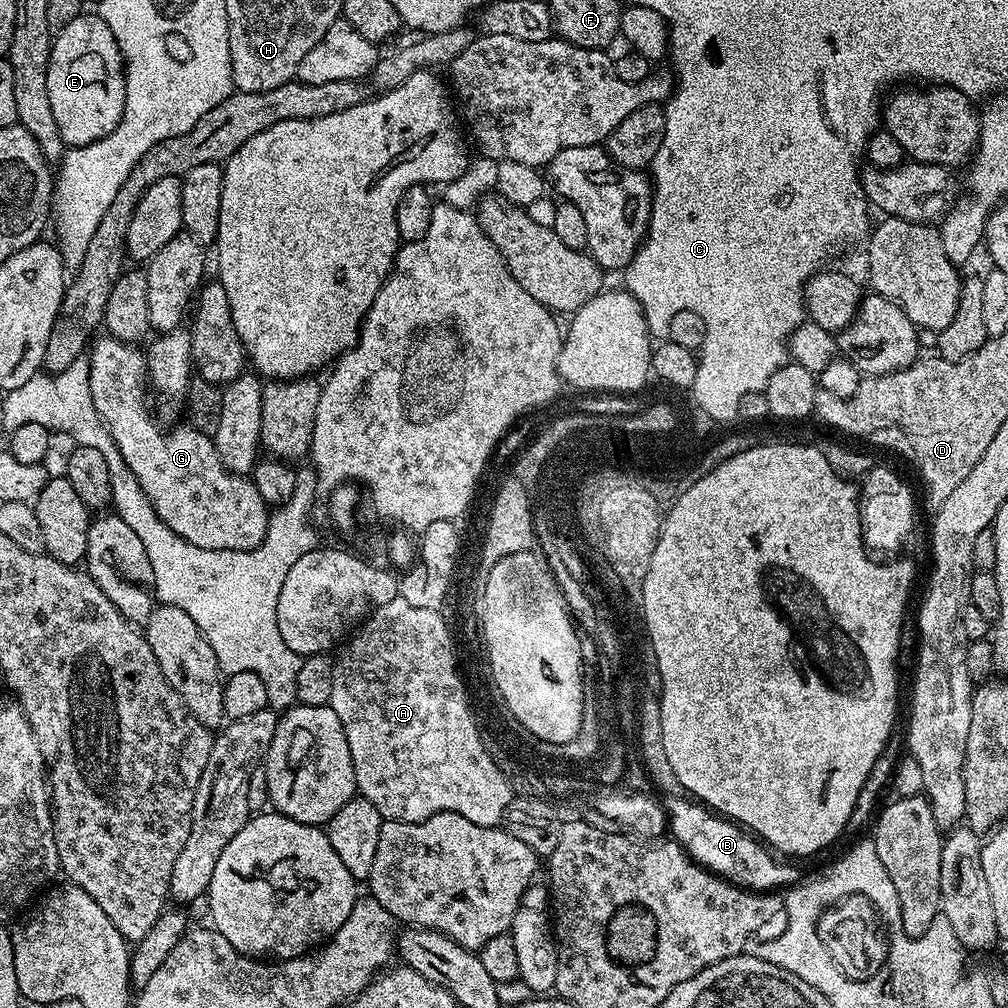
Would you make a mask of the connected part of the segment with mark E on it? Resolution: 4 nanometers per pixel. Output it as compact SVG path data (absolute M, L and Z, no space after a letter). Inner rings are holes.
M81 14L74 18L74 22L70 22L70 26L55 33L46 74L46 90L50 90L50 110L54 110L54 122L58 122L58 130L65 145L73 148L86 146L116 129L126 102L124 59L114 34L110 34L110 26L106 26L100 15Z

